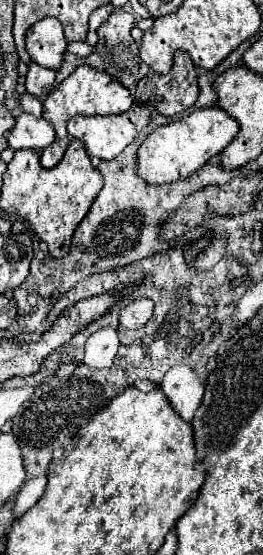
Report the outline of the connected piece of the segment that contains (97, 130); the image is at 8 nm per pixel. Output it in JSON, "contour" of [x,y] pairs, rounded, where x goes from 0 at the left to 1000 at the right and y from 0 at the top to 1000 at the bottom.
{"contour":[[[506,189],[483,204],[460,207],[407,207],[407,211],[331,211],[331,207],[285,207],[262,214],[255,222],[255,236],[270,247],[308,250],[323,258],[323,268],[338,276],[338,283],[369,283],[369,286],[437,286],[490,258],[513,254],[513,247],[529,243],[529,236],[574,218],[574,196],[559,196],[551,189]]]}

